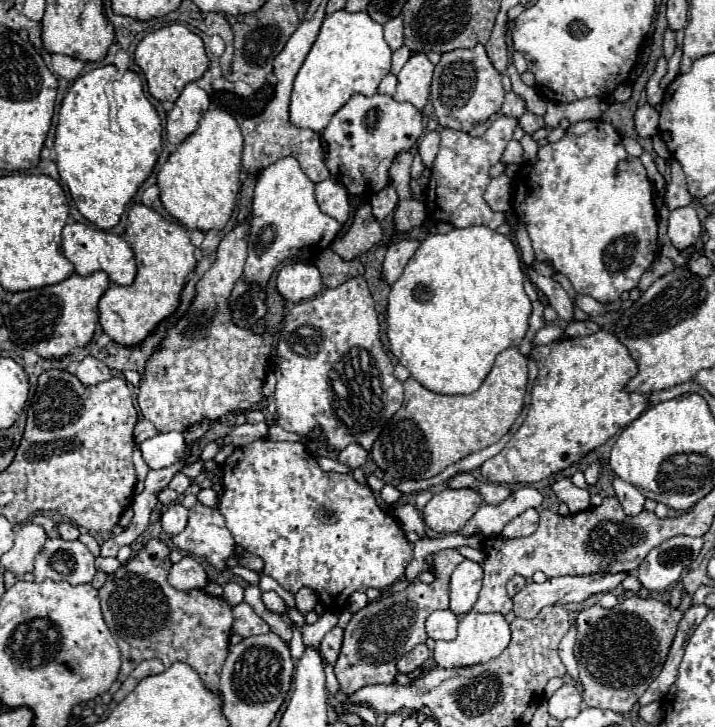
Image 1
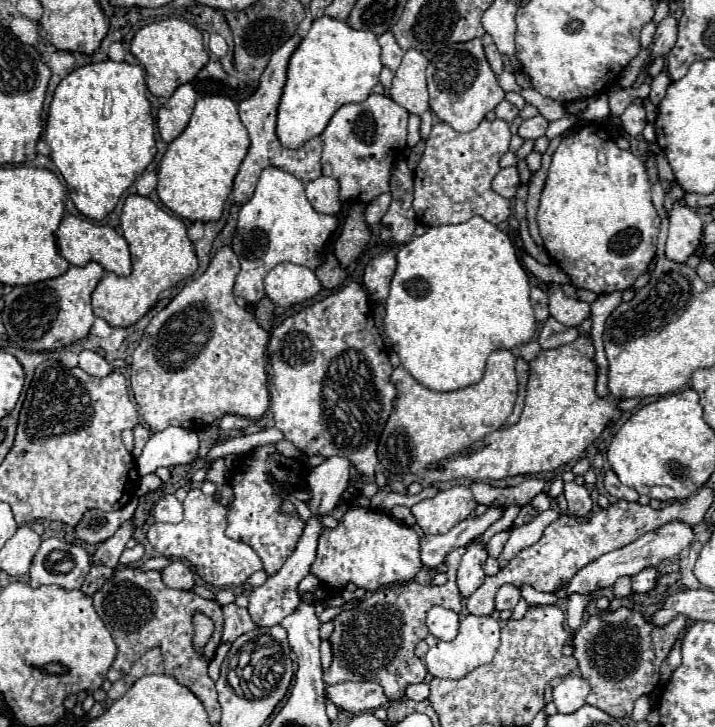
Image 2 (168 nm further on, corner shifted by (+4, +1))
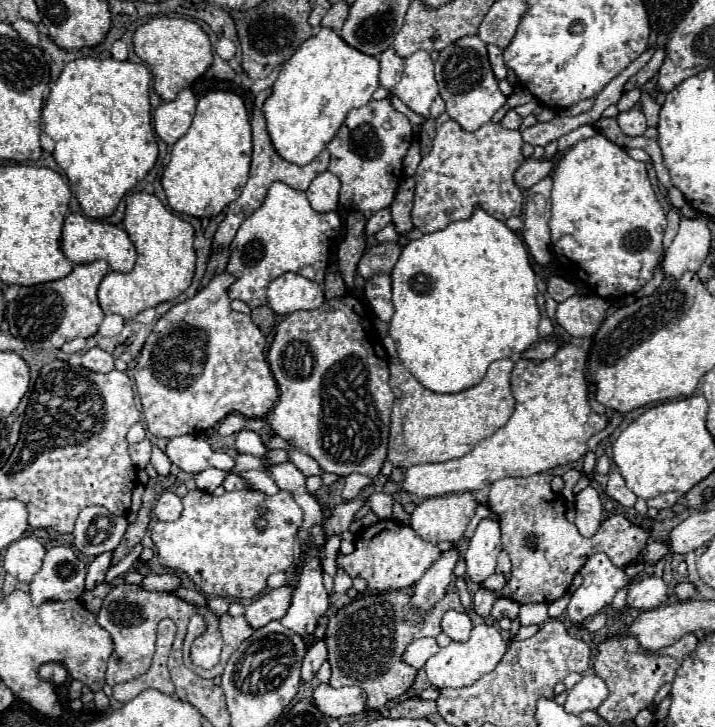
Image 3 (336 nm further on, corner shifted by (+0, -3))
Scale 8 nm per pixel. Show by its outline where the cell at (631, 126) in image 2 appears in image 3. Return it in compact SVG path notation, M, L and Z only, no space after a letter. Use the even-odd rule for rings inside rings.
M635 106L627 112L621 112L617 116L617 124L625 136L643 136L647 130L647 122L645 122L645 116L639 106Z

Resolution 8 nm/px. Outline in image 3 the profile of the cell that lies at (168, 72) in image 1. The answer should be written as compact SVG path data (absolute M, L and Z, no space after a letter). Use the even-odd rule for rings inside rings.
M151 18L135 30L133 48L135 54L149 64L153 74L153 88L163 100L173 100L183 88L191 86L211 66L213 60L209 36L201 30L199 24L185 18Z

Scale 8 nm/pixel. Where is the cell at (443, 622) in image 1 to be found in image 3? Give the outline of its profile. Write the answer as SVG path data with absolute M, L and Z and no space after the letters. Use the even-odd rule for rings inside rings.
M449 610L449 612L443 616L441 626L443 626L443 632L445 632L451 640L455 640L455 642L465 642L465 640L469 640L471 630L473 630L471 618L469 618L465 612L455 612L455 610Z

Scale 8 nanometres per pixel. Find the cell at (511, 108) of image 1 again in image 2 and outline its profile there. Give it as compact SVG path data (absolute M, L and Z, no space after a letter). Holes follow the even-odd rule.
M503 100L503 102L499 102L499 104L497 104L495 114L497 114L497 118L501 118L501 120L505 120L505 122L511 122L511 120L519 114L519 110L517 110L511 102Z

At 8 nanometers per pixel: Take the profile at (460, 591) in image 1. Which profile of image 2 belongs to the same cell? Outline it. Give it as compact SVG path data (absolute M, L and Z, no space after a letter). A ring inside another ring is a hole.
M475 542L467 544L467 552L463 554L459 570L457 570L457 588L461 598L469 598L483 584L485 558L487 558L485 546L479 546Z

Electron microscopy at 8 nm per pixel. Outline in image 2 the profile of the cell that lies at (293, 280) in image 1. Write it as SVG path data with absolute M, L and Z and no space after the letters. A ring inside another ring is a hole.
M291 262L277 264L265 276L265 294L275 302L275 306L301 304L313 298L319 290L321 284L315 272Z

